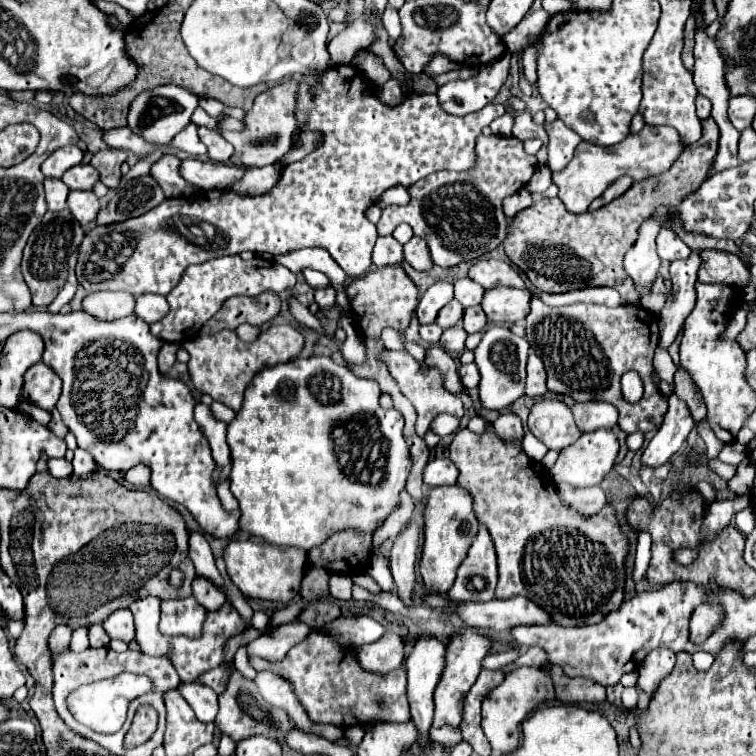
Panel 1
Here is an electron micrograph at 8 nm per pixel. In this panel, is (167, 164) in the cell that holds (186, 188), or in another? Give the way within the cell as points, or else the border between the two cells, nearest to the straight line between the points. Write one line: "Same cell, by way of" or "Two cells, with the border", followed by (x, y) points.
Same cell, by way of (171, 178)

